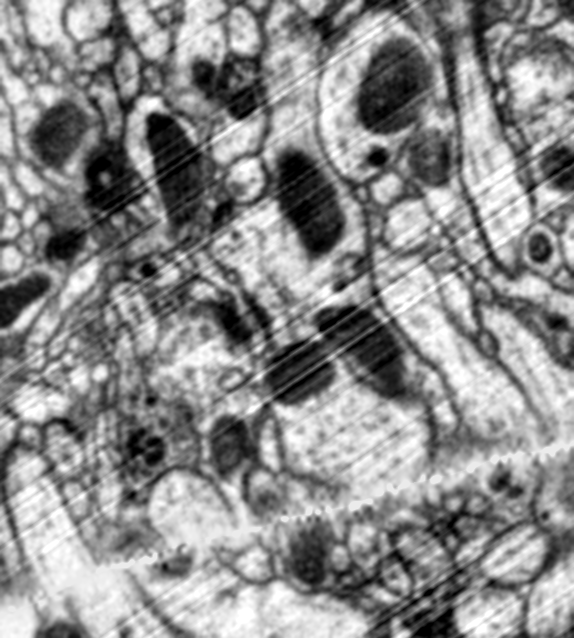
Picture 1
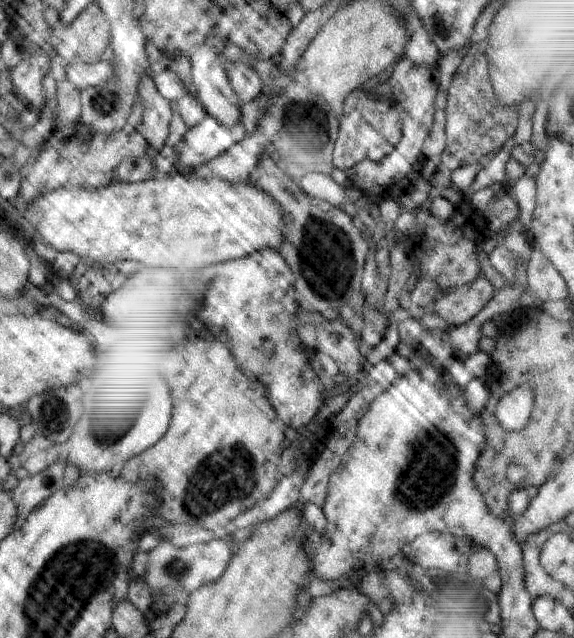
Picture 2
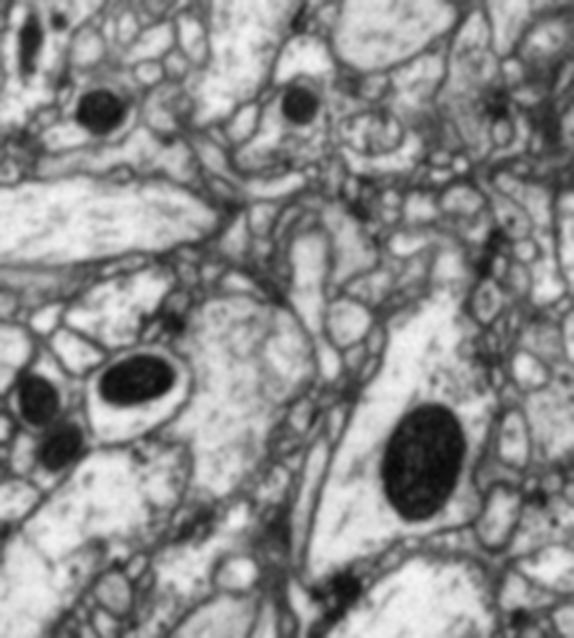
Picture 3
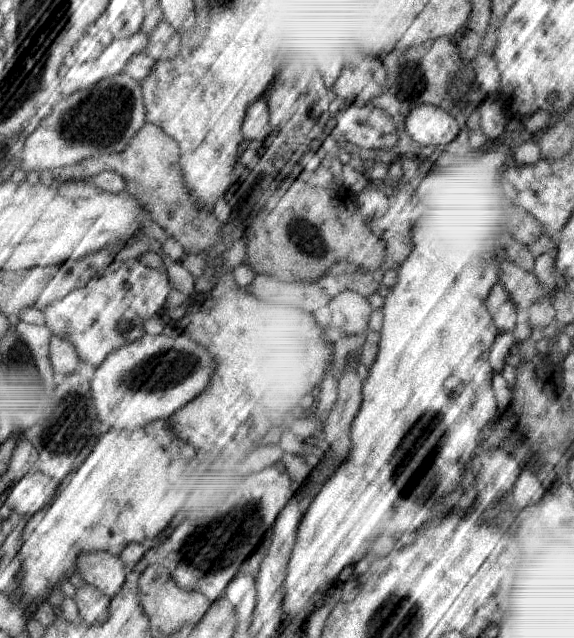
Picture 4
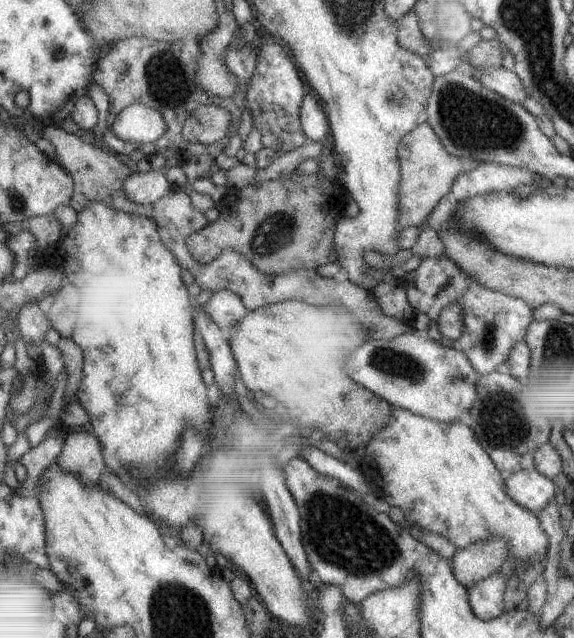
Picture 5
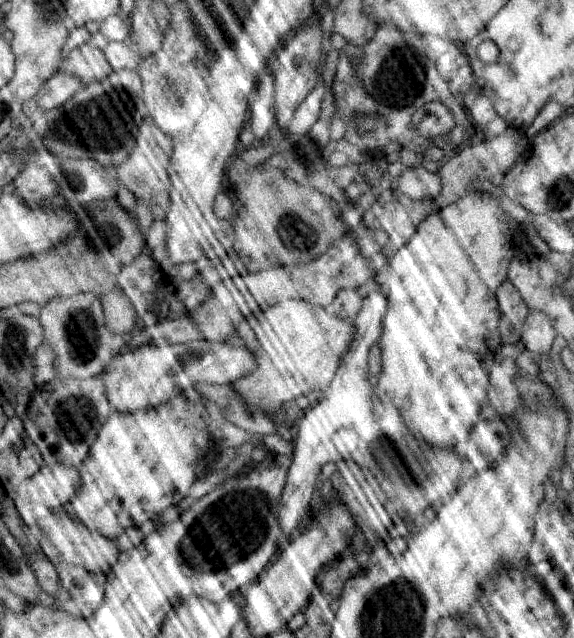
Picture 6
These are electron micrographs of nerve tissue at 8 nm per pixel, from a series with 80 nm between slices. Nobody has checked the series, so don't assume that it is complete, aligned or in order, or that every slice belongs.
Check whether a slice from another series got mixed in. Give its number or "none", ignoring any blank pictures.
1

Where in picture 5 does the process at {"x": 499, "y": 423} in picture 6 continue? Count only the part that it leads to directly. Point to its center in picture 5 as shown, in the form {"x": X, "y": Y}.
{"x": 82, "y": 453}

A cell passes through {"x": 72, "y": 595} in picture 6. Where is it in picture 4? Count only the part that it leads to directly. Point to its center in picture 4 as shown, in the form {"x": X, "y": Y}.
{"x": 93, "y": 606}

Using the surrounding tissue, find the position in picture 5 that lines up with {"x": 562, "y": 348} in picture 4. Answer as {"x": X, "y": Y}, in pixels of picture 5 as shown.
{"x": 11, "y": 348}

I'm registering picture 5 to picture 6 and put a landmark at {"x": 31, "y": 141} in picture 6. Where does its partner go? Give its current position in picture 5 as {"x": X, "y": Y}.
{"x": 542, "y": 141}

